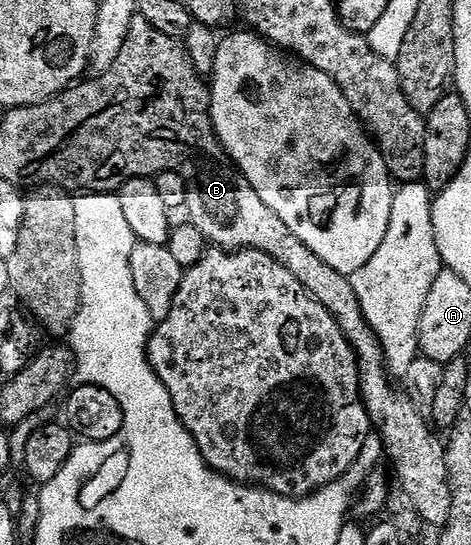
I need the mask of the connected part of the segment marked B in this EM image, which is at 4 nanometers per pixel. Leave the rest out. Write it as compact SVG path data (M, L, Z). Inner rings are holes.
M135 16L115 63L128 67L126 79L132 85L136 83L134 77L144 77L140 81L140 85L144 83L144 93L148 93L148 83L156 83L160 79L164 81L166 75L174 75L174 79L178 81L178 99L162 99L160 103L166 117L172 117L168 119L172 123L164 121L164 127L168 125L168 129L174 131L154 135L154 131L150 131L154 121L144 119L144 125L140 125L140 137L136 137L136 143L140 143L136 145L136 151L106 151L106 147L112 143L108 141L108 133L112 133L110 119L112 115L120 115L122 111L88 111L88 115L79 120L74 132L65 140L67 142L64 146L55 148L40 163L24 167L20 182L49 183L67 191L106 191L114 187L110 185L121 186L124 179L154 179L162 172L178 172L178 151L188 151L188 173L183 176L187 183L185 208L194 217L206 217L206 225L201 226L201 231L207 242L227 251L259 249L272 255L272 259L288 267L292 275L300 279L303 287L338 321L338 326L344 331L348 343L358 357L362 401L366 404L371 426L382 436L385 452L394 460L394 469L398 472L397 484L412 495L427 526L445 526L446 520L450 518L452 495L443 438L437 437L439 434L432 428L427 414L392 380L380 339L364 317L360 299L352 287L350 277L328 267L328 263L324 263L324 259L320 259L316 251L304 247L304 243L300 243L300 239L296 239L296 235L288 231L284 219L280 219L280 215L276 215L276 211L272 211L272 207L268 207L268 203L264 203L264 199L256 195L256 187L248 183L246 176L226 153L214 130L214 120L210 117L210 90L207 82L194 68L185 44L179 38L164 35L164 31L156 31L152 23ZM194 137L206 141L206 147L218 155L220 165L214 167L202 155L202 151L188 141Z

